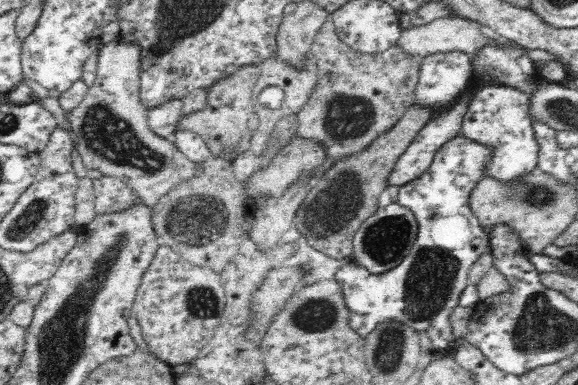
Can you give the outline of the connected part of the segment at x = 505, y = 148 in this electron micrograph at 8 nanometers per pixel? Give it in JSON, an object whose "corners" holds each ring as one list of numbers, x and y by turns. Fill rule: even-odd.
{"corners":[[487,85,470,93,462,116,461,133,485,145,493,145,496,153,485,175,503,179,507,183,537,166,538,144,532,129,530,97,509,86]]}

